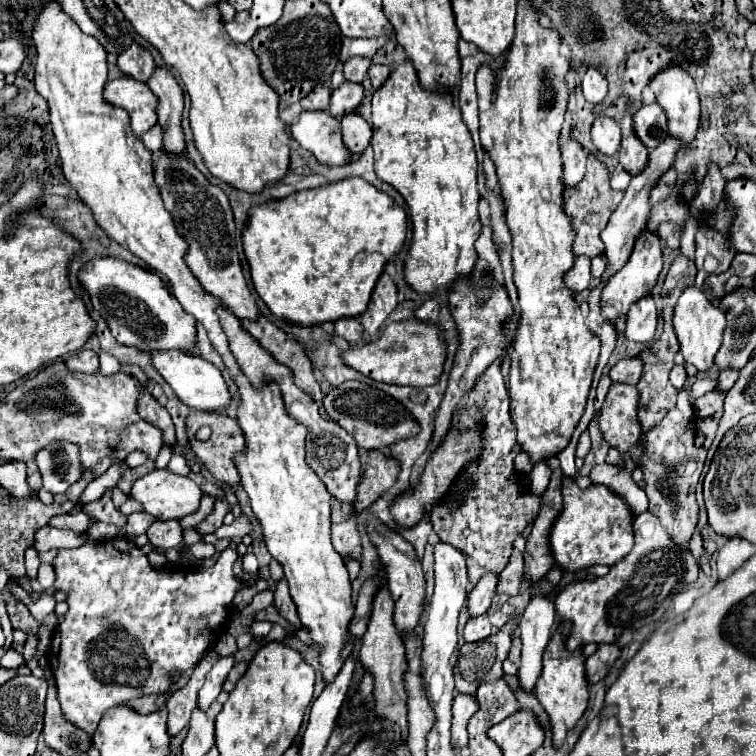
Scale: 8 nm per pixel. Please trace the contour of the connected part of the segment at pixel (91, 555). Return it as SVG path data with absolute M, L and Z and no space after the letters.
M110 538L74 550L60 550L54 560L54 586L68 592L70 610L52 636L50 664L64 718L92 736L106 710L144 694L164 694L172 684L174 670L194 668L212 642L226 630L234 594L242 588L232 572L236 558L238 552L228 548L220 554L214 568L170 568L158 572L150 568L146 554L126 538Z

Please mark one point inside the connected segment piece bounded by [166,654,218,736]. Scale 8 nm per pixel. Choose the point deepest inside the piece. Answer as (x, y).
(180, 705)

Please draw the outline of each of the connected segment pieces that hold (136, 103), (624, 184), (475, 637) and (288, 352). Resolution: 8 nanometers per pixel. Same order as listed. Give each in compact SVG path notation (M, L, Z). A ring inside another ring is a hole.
M128 76L118 78L118 80L110 80L104 86L102 96L108 104L124 108L130 114L132 130L136 136L142 136L158 120L158 116L154 116L154 108L158 106L158 98L150 92L150 88L144 82L138 82Z
M620 170L620 172L616 172L616 174L610 176L610 186L612 186L612 190L624 192L628 187L630 180L631 175L626 172L626 170ZM620 174L624 174L624 176L620 176Z
M482 614L482 616L474 616L468 620L468 624L464 626L464 640L466 642L478 642L478 640L484 640L492 634L492 624L488 620L488 614Z
M258 316L256 322L252 322L252 320L242 320L242 322L244 322L242 326L260 342L260 346L276 362L290 368L290 372L294 376L294 384L300 386L302 390L306 390L310 396L314 396L314 400L318 404L322 404L320 384L312 374L312 364L310 364L310 358L306 356L304 348L294 338L288 338L286 332L282 332L278 326L274 326L264 316Z

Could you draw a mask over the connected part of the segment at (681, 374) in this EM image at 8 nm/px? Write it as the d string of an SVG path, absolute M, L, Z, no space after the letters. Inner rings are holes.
M674 366L672 368L672 372L670 372L670 382L672 382L672 386L674 388L682 388L684 386L684 382L686 382L686 370L684 370L684 366Z

